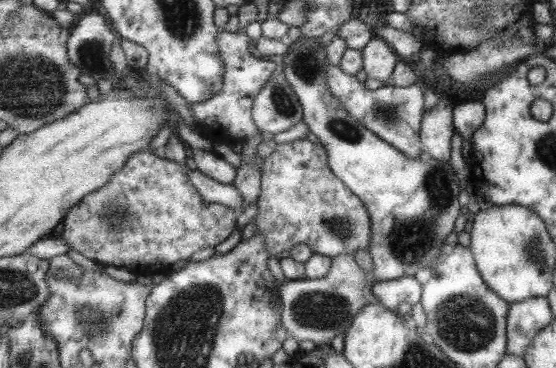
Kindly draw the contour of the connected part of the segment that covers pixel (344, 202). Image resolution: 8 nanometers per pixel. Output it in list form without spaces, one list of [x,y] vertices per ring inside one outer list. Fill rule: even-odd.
[[[312,138],[276,144],[270,157],[265,158],[261,173],[258,214],[252,223],[272,257],[300,244],[331,258],[368,249],[372,227],[368,209],[331,171],[322,144],[313,143]]]

